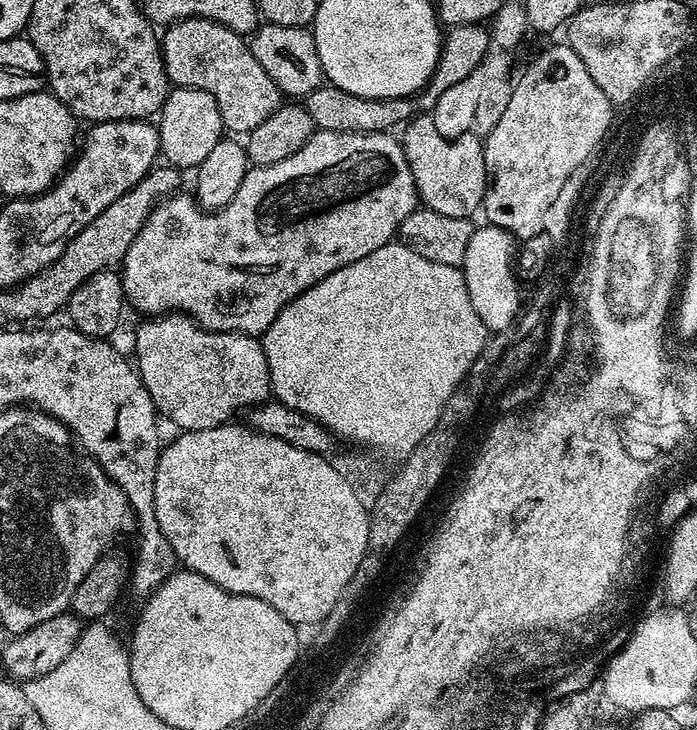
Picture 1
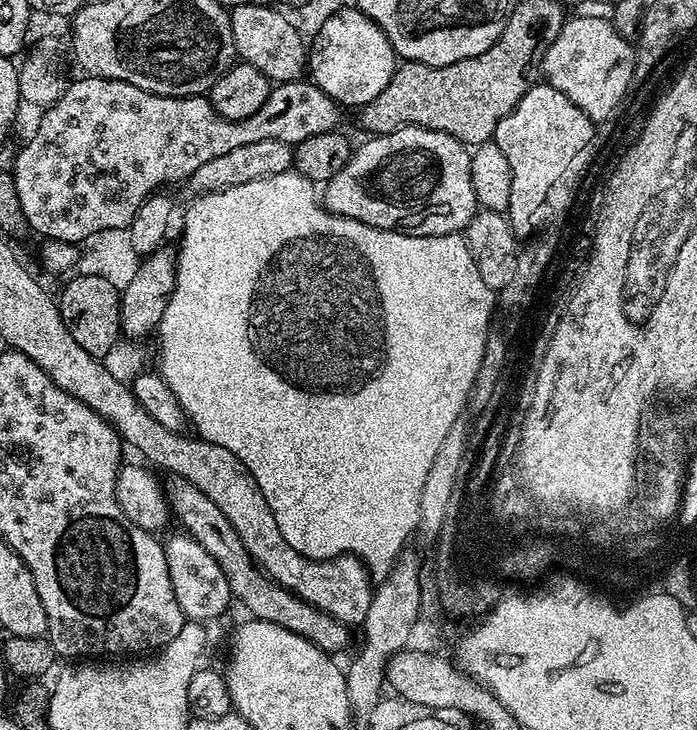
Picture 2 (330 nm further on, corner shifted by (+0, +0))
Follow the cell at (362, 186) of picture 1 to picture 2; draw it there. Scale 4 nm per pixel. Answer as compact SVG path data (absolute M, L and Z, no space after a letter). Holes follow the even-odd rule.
M395 128L381 136L373 135L353 151L346 166L323 185L322 204L336 216L354 218L366 226L391 232L407 232L410 236L460 234L478 211L474 184L470 182L471 161L471 151L450 134L429 128Z

